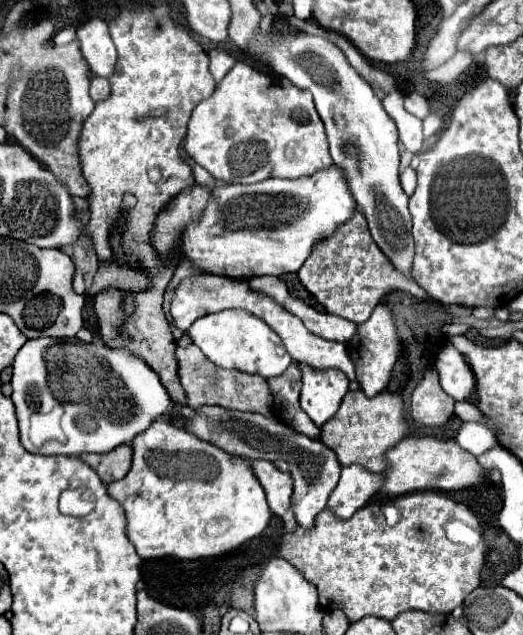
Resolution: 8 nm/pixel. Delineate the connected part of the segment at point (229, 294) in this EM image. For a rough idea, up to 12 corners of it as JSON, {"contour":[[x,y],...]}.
{"contour":[[215,274],[185,278],[171,302],[183,332],[243,308],[263,318],[295,362],[355,380],[341,342],[311,334],[271,296]]}

